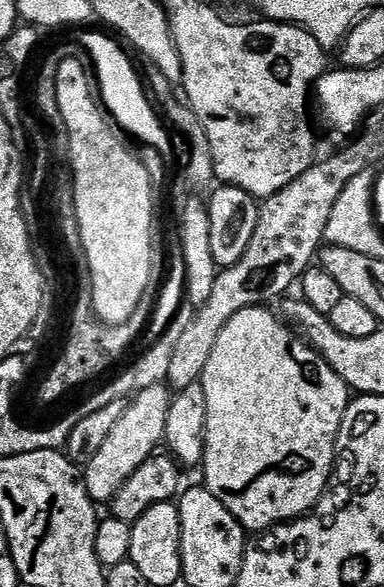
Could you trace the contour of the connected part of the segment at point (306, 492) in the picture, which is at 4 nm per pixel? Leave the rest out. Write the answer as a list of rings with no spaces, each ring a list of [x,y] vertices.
[[[259,305],[240,309],[220,329],[200,380],[208,401],[206,448],[200,464],[206,478],[204,486],[224,501],[224,509],[250,533],[301,519],[321,501],[336,471],[338,430],[352,398],[350,388],[322,354],[305,341],[294,343],[295,332],[268,308]]]

